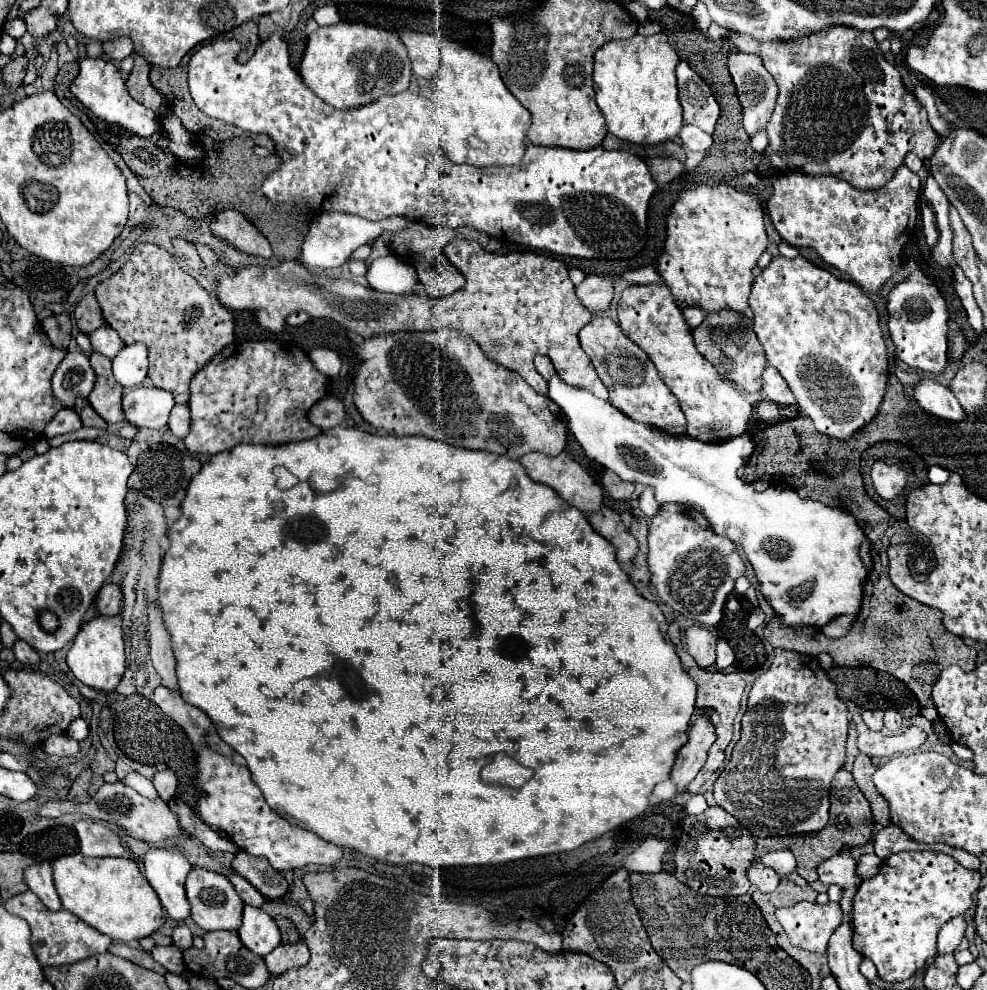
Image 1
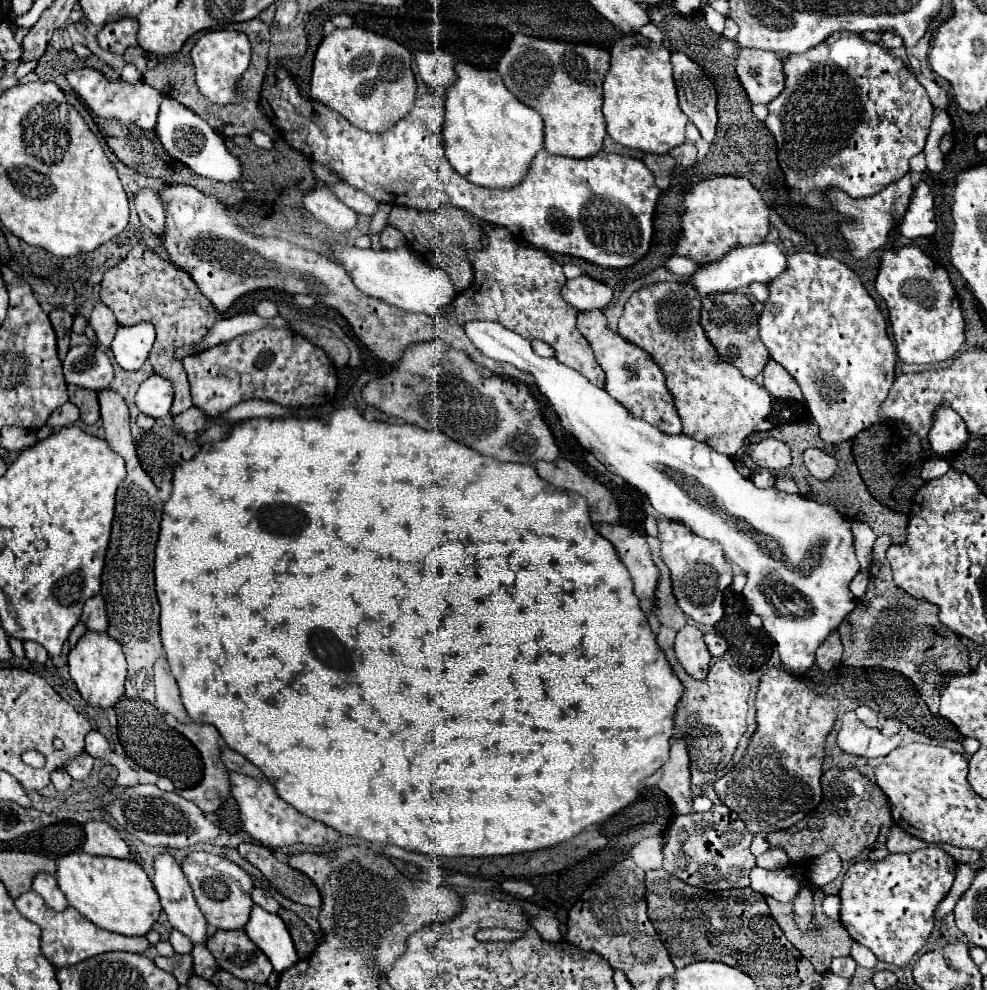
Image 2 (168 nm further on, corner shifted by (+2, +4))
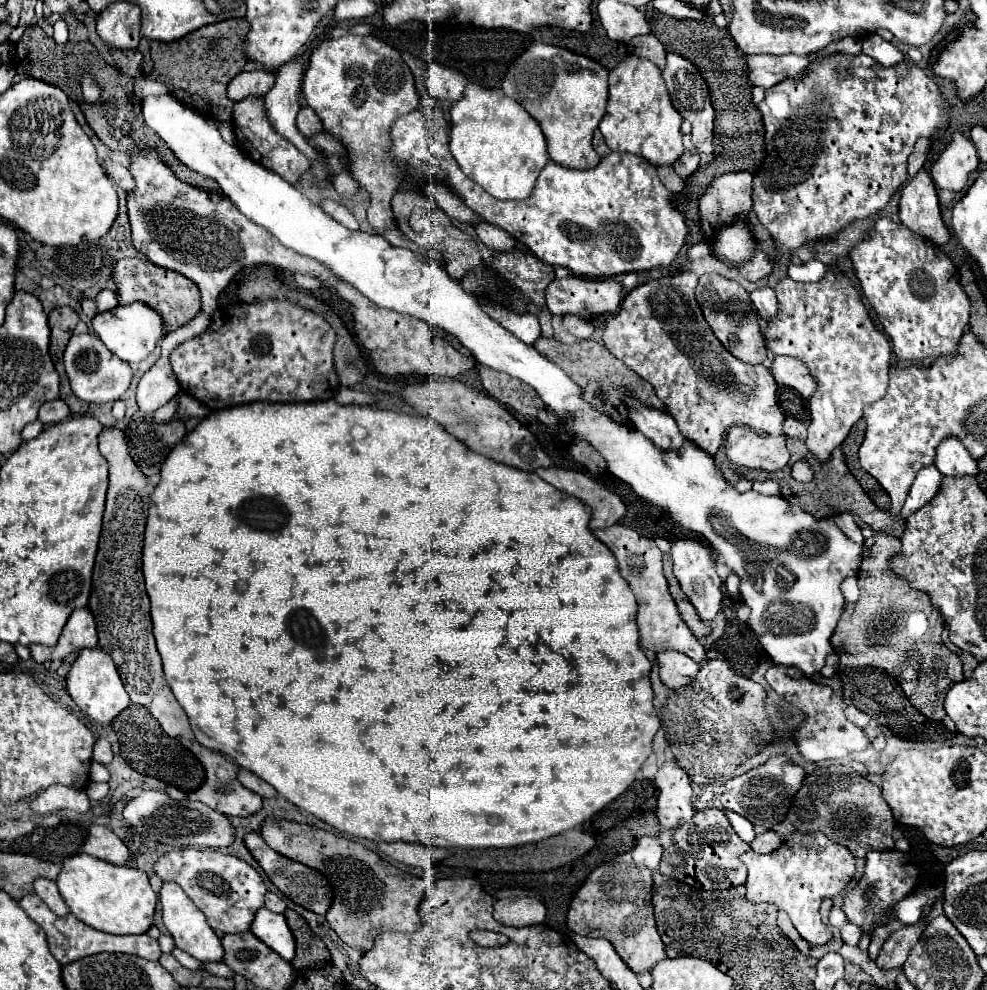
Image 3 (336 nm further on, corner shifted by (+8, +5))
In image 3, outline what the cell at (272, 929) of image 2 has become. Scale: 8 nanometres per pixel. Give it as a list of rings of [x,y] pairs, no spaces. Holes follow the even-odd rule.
[[[259,908],[251,924],[251,932],[273,952],[277,952],[285,962],[293,960],[295,940],[283,914],[273,914],[267,908]]]

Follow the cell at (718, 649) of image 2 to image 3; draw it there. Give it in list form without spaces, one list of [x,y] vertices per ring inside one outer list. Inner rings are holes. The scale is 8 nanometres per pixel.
[[[613,524],[603,530],[593,532],[603,544],[609,546],[609,550],[615,554],[619,562],[621,576],[629,582],[631,592],[637,598],[639,610],[637,610],[637,626],[641,634],[641,646],[651,650],[651,652],[661,652],[661,650],[677,650],[693,658],[695,662],[703,662],[707,650],[699,644],[699,640],[689,632],[685,622],[681,620],[677,606],[673,604],[673,598],[667,592],[667,580],[663,576],[663,562],[661,562],[661,550],[655,546],[653,540],[641,536],[639,532]]]

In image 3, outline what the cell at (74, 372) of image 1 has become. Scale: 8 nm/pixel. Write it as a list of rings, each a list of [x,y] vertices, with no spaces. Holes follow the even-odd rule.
[[[73,334],[65,354],[63,354],[63,362],[65,362],[65,370],[71,382],[73,392],[85,400],[85,402],[97,402],[97,404],[105,404],[109,400],[117,400],[131,382],[131,368],[129,364],[125,364],[123,360],[119,360],[117,356],[113,356],[105,344],[101,344],[101,340],[93,334]]]

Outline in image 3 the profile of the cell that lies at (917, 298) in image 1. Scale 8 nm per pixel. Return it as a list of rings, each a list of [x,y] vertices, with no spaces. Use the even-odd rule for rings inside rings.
[[[883,218],[871,236],[849,252],[863,294],[875,308],[899,360],[953,354],[969,324],[969,300],[959,284],[959,274],[955,274],[953,262],[929,244],[933,242],[903,228],[903,224]]]

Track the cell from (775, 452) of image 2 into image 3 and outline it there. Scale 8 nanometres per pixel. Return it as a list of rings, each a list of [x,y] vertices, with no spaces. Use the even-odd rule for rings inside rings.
[[[677,274],[677,276],[659,278],[659,280],[649,280],[633,288],[623,298],[619,312],[605,326],[605,332],[603,332],[605,346],[615,358],[619,358],[627,368],[637,372],[643,380],[647,380],[655,388],[657,396],[665,402],[669,414],[675,418],[681,434],[687,440],[691,440],[693,444],[697,444],[711,456],[719,452],[719,444],[725,444],[727,458],[739,466],[767,472],[780,470],[788,464],[790,452],[787,449],[786,435],[783,431],[785,418],[775,398],[777,384],[769,368],[765,368],[763,364],[757,364],[757,366],[741,364],[741,360],[731,356],[723,348],[723,344],[713,336],[695,300],[697,282],[699,278],[695,274]]]

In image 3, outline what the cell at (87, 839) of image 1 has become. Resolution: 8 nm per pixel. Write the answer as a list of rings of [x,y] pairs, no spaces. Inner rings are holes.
[[[91,824],[89,826],[89,838],[83,846],[83,852],[101,860],[107,860],[111,864],[125,864],[129,858],[127,846],[105,826]]]

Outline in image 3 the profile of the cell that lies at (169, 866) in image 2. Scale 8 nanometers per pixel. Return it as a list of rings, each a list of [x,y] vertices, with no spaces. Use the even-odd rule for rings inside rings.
[[[163,882],[161,890],[159,890],[159,900],[161,900],[161,910],[163,910],[163,924],[171,932],[175,944],[181,950],[189,952],[193,958],[197,958],[201,962],[205,962],[205,960],[221,960],[221,956],[223,956],[221,940],[209,928],[209,924],[207,924],[205,916],[201,914],[201,910],[195,908],[195,904],[187,898],[187,894],[175,882]]]

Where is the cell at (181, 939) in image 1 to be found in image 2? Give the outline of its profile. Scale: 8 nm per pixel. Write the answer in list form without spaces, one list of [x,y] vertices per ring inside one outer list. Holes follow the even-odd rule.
[[[175,929],[171,931],[171,939],[169,939],[169,941],[171,941],[175,953],[179,953],[179,955],[187,955],[187,953],[191,953],[191,949],[193,949],[191,939],[187,939],[183,933],[177,933]]]

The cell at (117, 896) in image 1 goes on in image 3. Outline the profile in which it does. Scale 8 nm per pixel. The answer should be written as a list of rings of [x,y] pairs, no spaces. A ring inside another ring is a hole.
[[[75,854],[63,860],[57,888],[71,912],[95,930],[109,934],[145,934],[153,924],[157,896],[143,870],[115,866],[89,854]]]

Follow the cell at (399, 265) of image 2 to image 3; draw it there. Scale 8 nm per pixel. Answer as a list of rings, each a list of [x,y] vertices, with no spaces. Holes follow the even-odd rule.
[[[147,96],[143,100],[143,116],[145,124],[161,136],[177,160],[197,174],[213,178],[237,210],[267,228],[283,246],[327,264],[371,302],[421,318],[429,326],[453,334],[471,350],[479,364],[505,372],[535,388],[545,406],[557,412],[565,430],[573,438],[587,440],[605,458],[611,474],[627,482],[643,500],[663,508],[673,524],[701,534],[723,556],[725,564],[741,578],[739,592],[751,608],[749,626],[773,664],[797,668],[807,676],[823,668],[825,658],[833,652],[829,638],[845,606],[839,584],[847,576],[857,576],[863,552],[859,544],[851,542],[839,530],[833,518],[815,520],[783,496],[737,492],[725,480],[715,458],[693,442],[687,440],[679,450],[661,450],[637,428],[627,428],[627,424],[615,422],[609,414],[599,412],[583,400],[579,384],[555,362],[487,316],[477,304],[477,298],[465,292],[461,282],[453,280],[435,260],[409,248],[391,246],[383,236],[347,230],[295,186],[277,176],[277,172],[267,170],[239,152],[239,148],[227,144],[213,120],[185,108],[175,96]],[[777,566],[793,572],[795,580],[787,582],[781,578]],[[777,600],[783,604],[777,604],[777,610],[771,612],[769,606]]]

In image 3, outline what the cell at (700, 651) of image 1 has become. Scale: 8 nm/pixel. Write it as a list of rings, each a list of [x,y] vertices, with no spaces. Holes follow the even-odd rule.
[[[663,650],[657,652],[657,660],[661,664],[661,680],[669,688],[691,684],[699,672],[699,664],[681,652]]]

